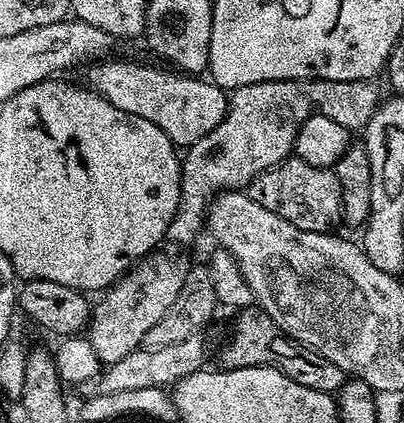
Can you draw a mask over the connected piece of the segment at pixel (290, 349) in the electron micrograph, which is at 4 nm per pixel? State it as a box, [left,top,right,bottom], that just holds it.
[222,306,348,394]

